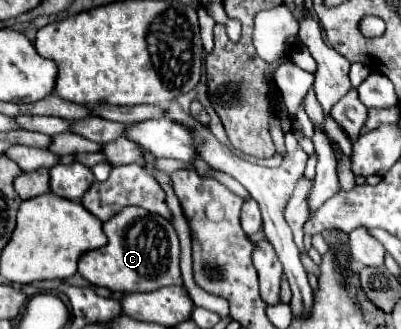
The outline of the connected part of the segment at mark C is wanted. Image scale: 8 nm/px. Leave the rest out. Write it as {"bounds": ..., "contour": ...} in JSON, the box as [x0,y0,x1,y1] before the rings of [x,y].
{"bounds":[78,206,182,292],"contour":[[[126,206],[120,212],[114,214],[114,218],[104,222],[104,234],[108,238],[108,244],[98,248],[98,250],[88,250],[86,254],[80,256],[78,260],[78,272],[94,286],[106,286],[112,292],[150,292],[150,290],[158,290],[162,286],[170,286],[170,284],[182,284],[180,278],[180,244],[178,244],[178,236],[172,228],[172,224],[160,216],[160,214],[152,214],[140,206]]]}

